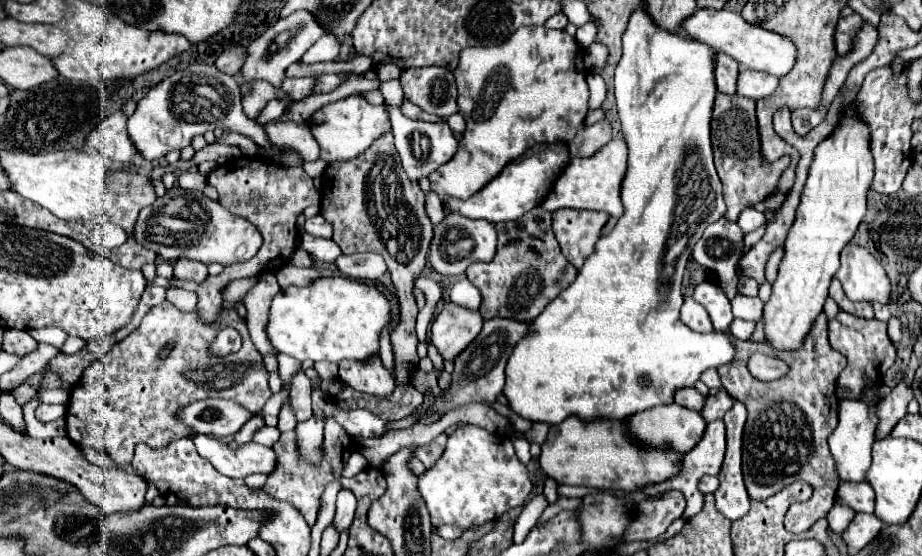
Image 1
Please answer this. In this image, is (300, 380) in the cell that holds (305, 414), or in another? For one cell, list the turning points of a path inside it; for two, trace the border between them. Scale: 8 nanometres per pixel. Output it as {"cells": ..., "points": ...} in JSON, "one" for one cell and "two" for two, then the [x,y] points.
{"cells":"one","points":[[302,397]]}

